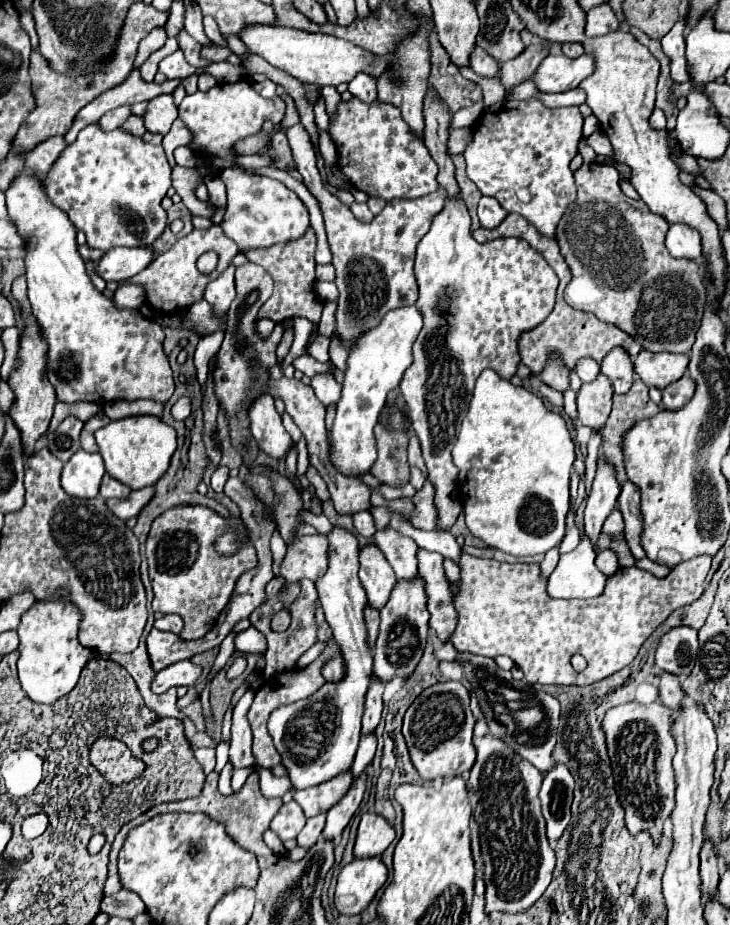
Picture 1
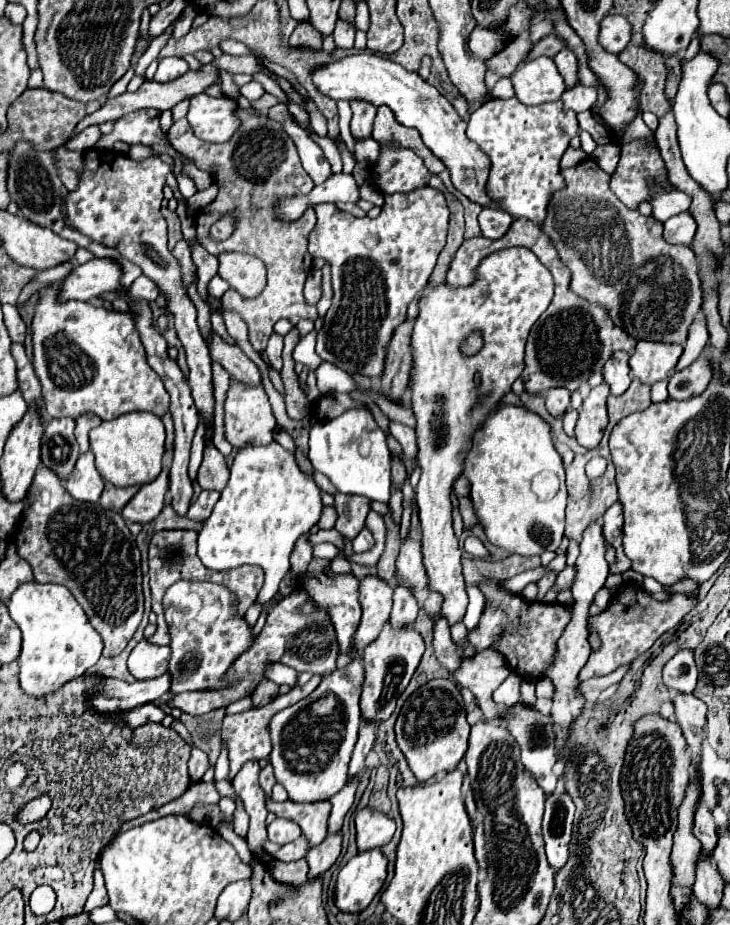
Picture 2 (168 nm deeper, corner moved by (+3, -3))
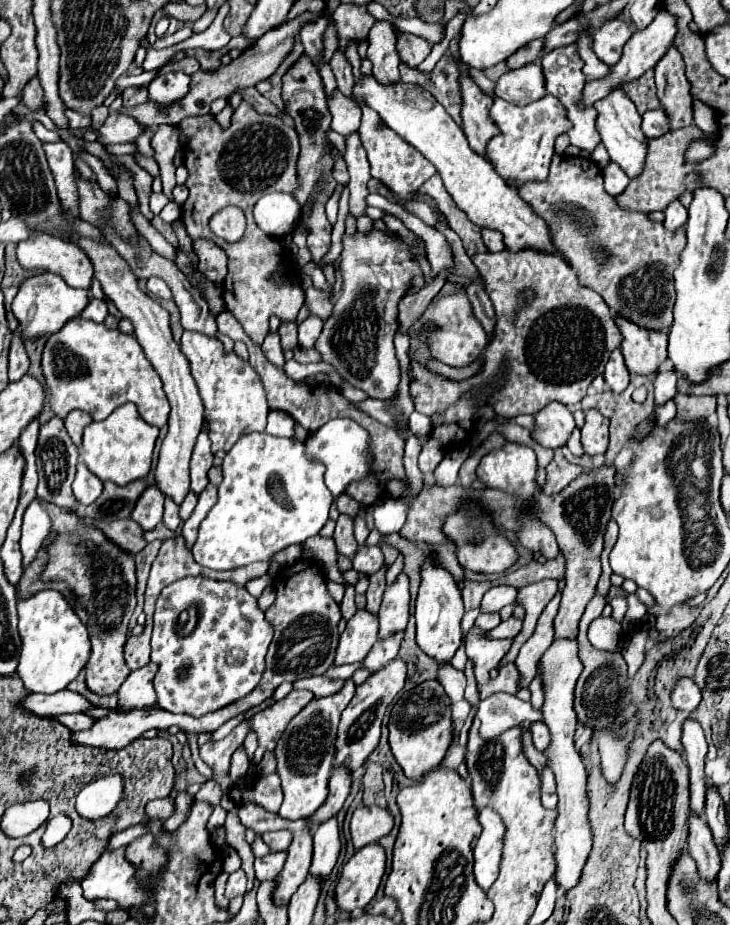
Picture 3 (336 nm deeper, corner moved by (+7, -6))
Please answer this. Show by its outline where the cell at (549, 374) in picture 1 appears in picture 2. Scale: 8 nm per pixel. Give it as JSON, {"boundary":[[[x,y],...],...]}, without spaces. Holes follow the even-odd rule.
{"boundary":[[[553,387],[551,391],[545,391],[545,403],[547,403],[547,411],[555,417],[563,415],[569,407],[569,397],[571,393],[563,387]]]}

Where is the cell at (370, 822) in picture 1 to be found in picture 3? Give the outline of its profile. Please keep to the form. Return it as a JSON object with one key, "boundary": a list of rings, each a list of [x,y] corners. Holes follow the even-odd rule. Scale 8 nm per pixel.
{"boundary":[[[359,806],[351,818],[351,840],[359,850],[387,836],[393,828],[393,816],[379,806]]]}

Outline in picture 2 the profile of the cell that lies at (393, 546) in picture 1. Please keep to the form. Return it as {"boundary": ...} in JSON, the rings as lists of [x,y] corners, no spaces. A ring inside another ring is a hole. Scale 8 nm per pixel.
{"boundary":[[[395,585],[391,623],[395,623],[395,627],[411,625],[417,617],[417,611],[419,611],[419,607],[417,607],[417,599],[415,599],[413,591],[407,591],[407,587],[403,587],[403,585]]]}

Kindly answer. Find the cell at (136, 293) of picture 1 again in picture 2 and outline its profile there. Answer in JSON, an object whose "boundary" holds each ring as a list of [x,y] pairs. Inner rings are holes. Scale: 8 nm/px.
{"boundary":[[[141,275],[139,279],[135,279],[129,287],[129,295],[135,299],[147,299],[147,301],[155,301],[159,297],[159,291],[155,287],[155,281],[147,279],[145,275]]]}

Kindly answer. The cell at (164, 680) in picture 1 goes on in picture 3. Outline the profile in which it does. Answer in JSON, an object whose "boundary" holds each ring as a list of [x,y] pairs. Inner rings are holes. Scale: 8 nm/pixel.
{"boundary":[[[59,690],[57,694],[29,694],[29,698],[23,698],[23,708],[39,716],[57,716],[83,712],[91,708],[91,704],[77,692]]]}

